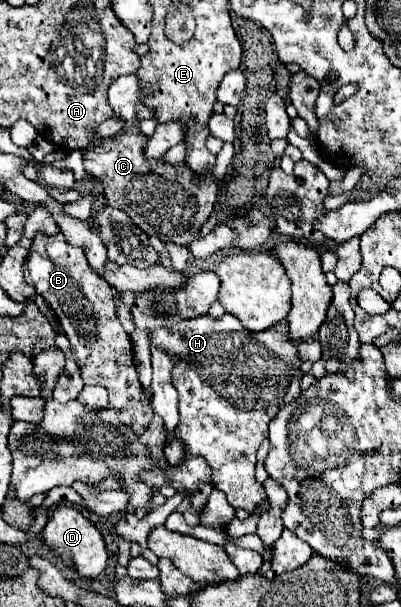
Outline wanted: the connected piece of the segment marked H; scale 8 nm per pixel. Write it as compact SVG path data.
M230 313L220 319L202 315L198 319L186 319L172 327L152 331L150 343L176 361L172 367L172 383L180 393L180 423L176 427L176 439L184 443L186 453L208 461L212 469L212 485L226 495L228 503L234 509L246 509L250 513L266 497L262 483L254 477L256 451L268 437L268 423L274 419L276 411L300 395L302 361L296 345L288 337L288 323L280 321L266 333L250 333Z

